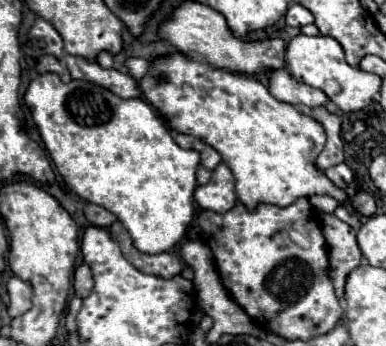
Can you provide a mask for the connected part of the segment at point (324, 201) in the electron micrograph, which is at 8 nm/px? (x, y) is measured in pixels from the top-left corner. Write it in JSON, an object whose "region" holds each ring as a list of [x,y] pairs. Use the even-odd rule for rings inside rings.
{"region":[[[314,195],[309,198],[310,204],[320,213],[333,213],[339,203],[327,195]]]}

